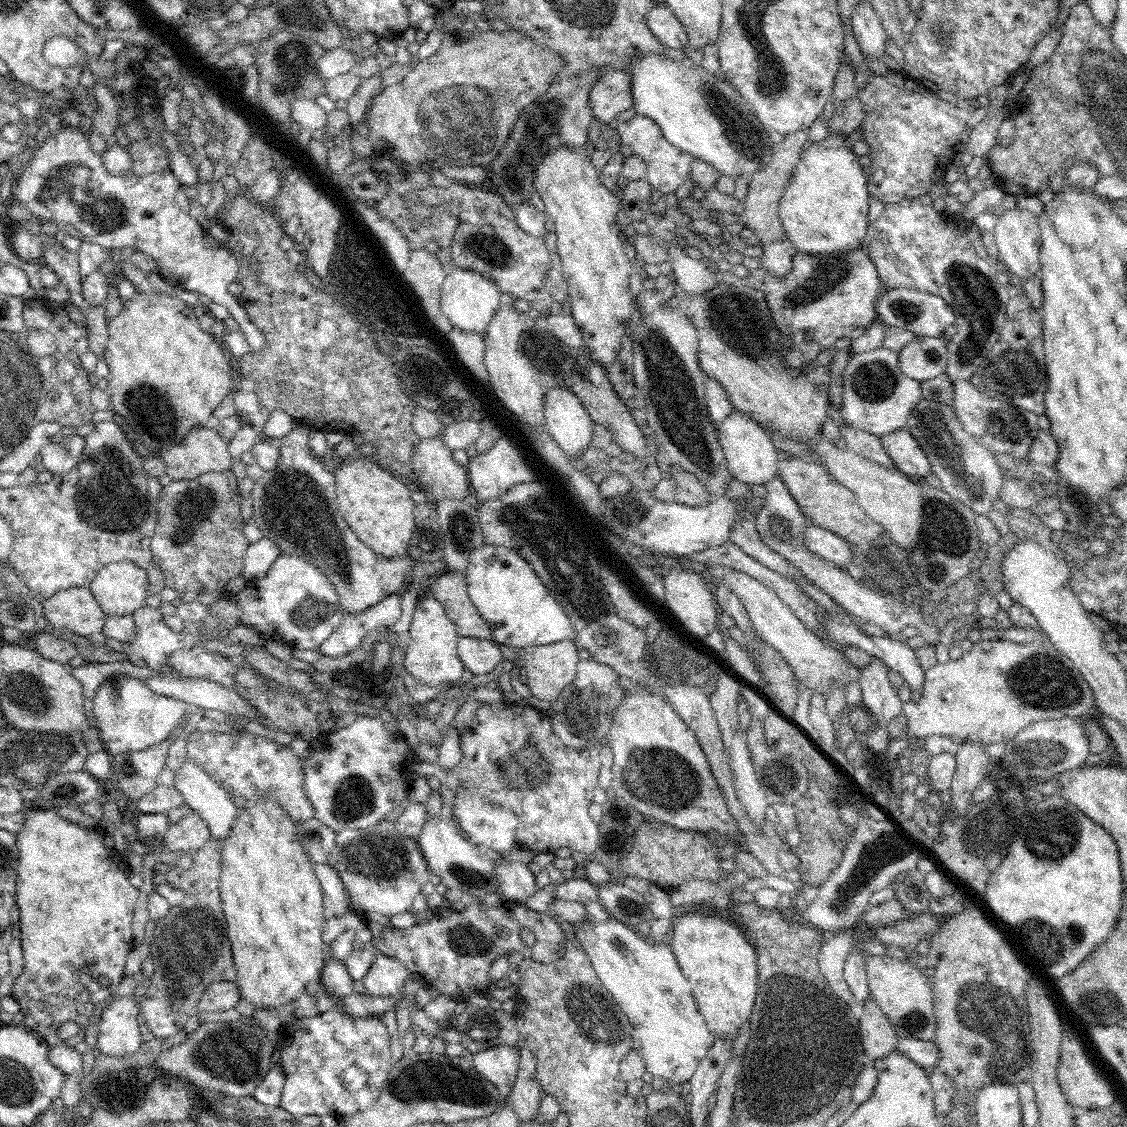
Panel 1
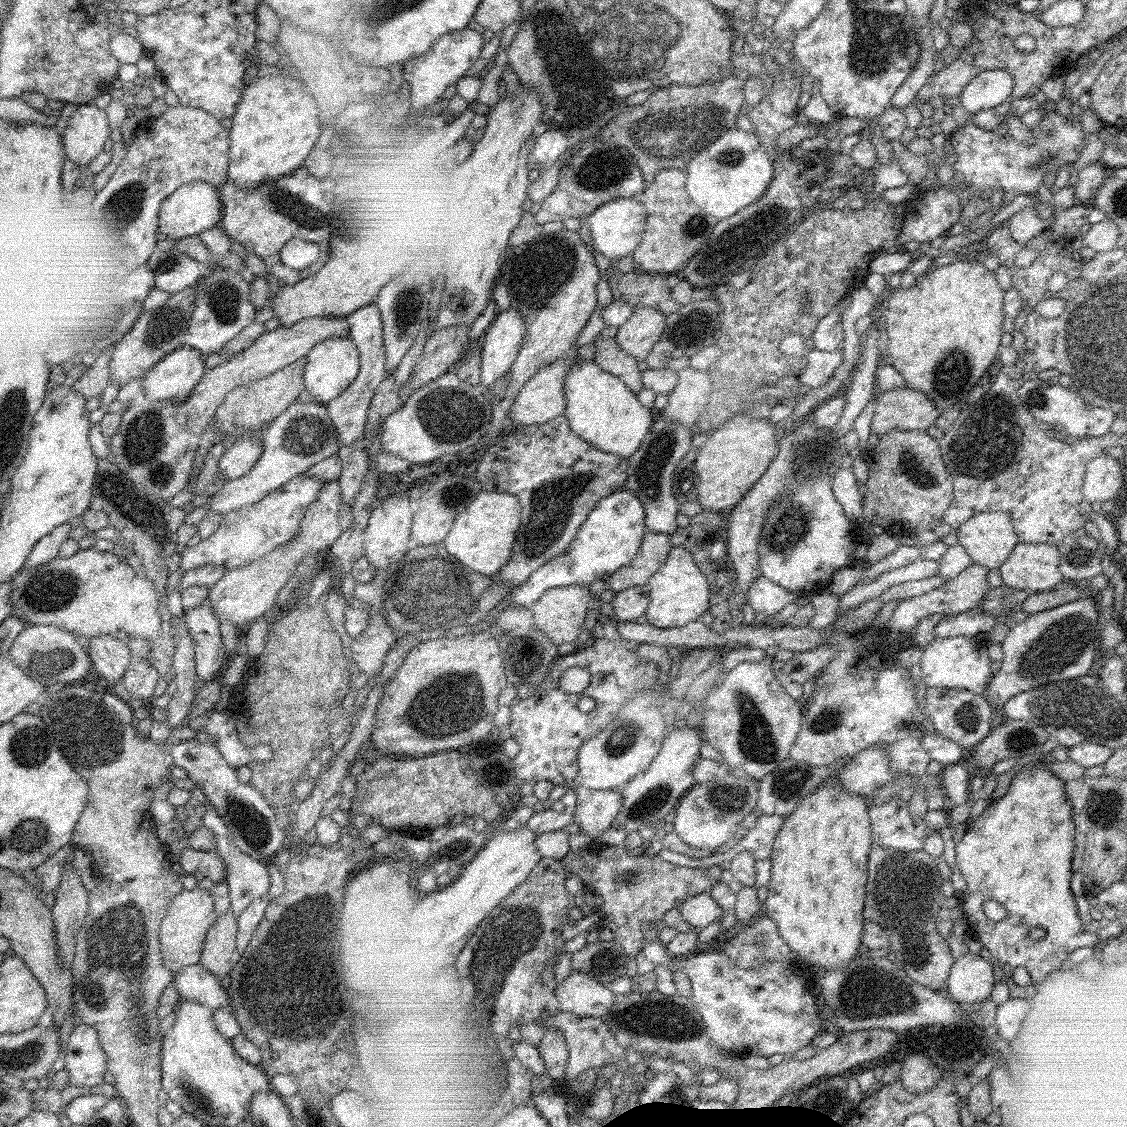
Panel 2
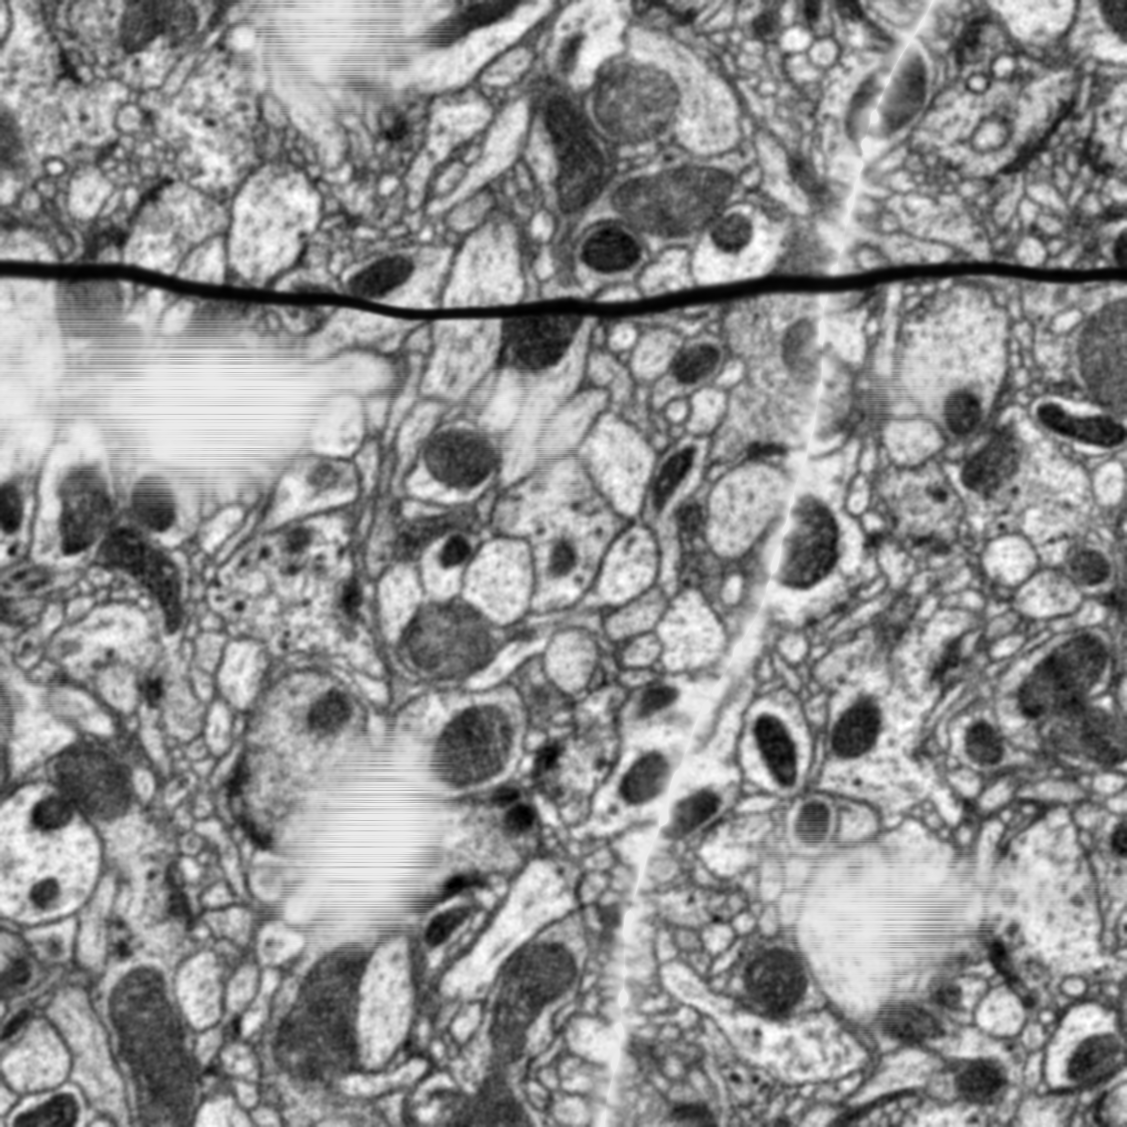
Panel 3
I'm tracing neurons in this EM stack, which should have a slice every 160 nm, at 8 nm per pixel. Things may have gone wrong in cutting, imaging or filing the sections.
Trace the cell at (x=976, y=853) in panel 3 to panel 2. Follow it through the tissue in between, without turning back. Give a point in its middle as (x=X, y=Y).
(x=954, y=780)

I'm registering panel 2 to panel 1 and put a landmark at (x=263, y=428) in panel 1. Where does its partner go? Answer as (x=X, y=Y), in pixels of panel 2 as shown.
(x=848, y=374)

